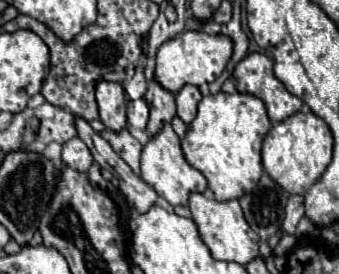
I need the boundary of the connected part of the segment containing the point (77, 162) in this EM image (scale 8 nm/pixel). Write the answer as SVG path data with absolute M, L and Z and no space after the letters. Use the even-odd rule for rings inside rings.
M73 137L67 143L63 143L63 163L77 169L77 171L89 171L93 157L89 155L89 149L85 147L85 143L81 143L81 139Z

